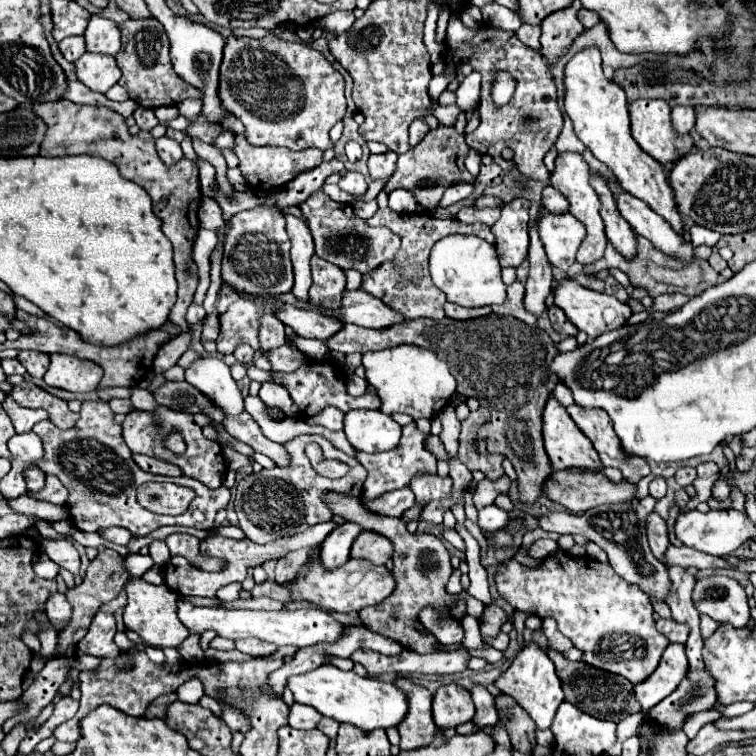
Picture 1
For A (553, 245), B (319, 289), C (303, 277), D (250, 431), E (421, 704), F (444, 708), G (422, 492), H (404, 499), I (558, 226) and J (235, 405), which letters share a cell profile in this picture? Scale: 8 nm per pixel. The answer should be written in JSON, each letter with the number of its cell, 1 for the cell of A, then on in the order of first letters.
{"A":1,"B":2,"C":3,"D":4,"E":5,"F":6,"G":7,"H":8,"I":1,"J":9}

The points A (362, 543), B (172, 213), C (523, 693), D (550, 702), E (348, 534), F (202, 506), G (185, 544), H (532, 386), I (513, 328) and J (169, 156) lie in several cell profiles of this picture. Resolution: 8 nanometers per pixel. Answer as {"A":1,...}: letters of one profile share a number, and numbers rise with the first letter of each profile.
{"A":1,"B":2,"C":3,"D":3,"E":4,"F":5,"G":6,"H":7,"I":7,"J":8}

